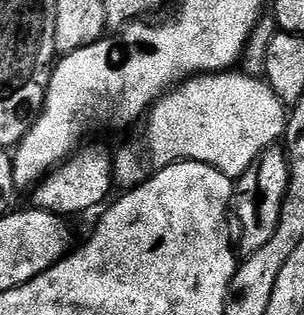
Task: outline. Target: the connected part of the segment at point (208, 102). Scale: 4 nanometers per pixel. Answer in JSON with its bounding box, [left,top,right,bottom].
[113,71,286,190]

